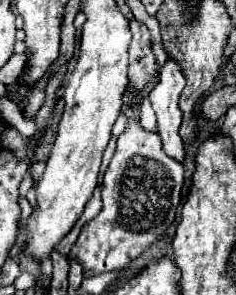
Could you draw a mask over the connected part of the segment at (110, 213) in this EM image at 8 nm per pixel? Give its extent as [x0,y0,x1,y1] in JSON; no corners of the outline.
[70,17,184,277]

